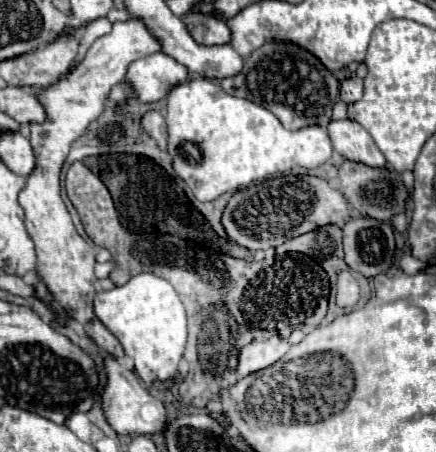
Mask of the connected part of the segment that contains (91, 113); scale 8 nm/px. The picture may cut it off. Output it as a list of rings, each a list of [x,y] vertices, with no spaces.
[[[131,16],[125,22],[115,22],[109,34],[97,38],[79,68],[63,76],[55,86],[37,94],[39,102],[47,110],[47,120],[43,124],[31,124],[31,146],[37,158],[37,166],[27,178],[25,190],[19,194],[19,204],[25,210],[25,228],[35,244],[37,274],[41,282],[51,292],[55,304],[59,304],[73,320],[77,320],[99,348],[113,354],[115,358],[123,356],[123,348],[93,312],[93,296],[97,292],[97,276],[93,274],[95,250],[77,234],[73,226],[71,214],[67,212],[61,198],[59,176],[71,142],[77,140],[87,130],[87,126],[105,110],[109,90],[125,78],[129,64],[159,50],[159,40],[149,32],[143,20]]]

